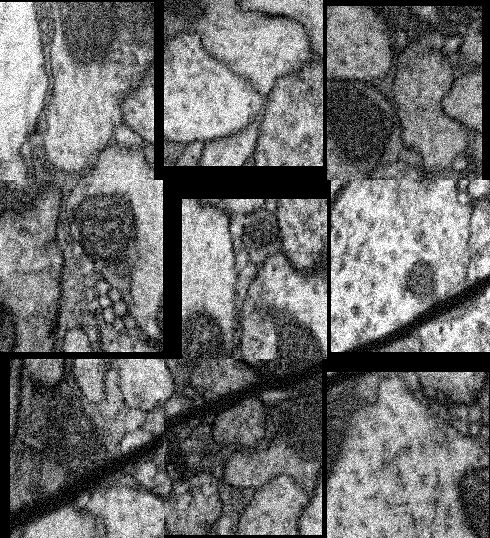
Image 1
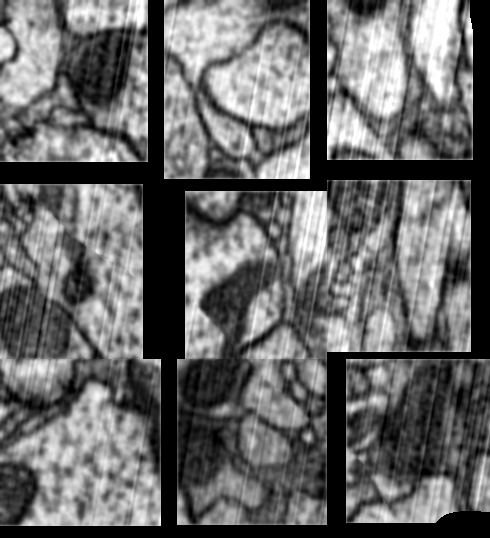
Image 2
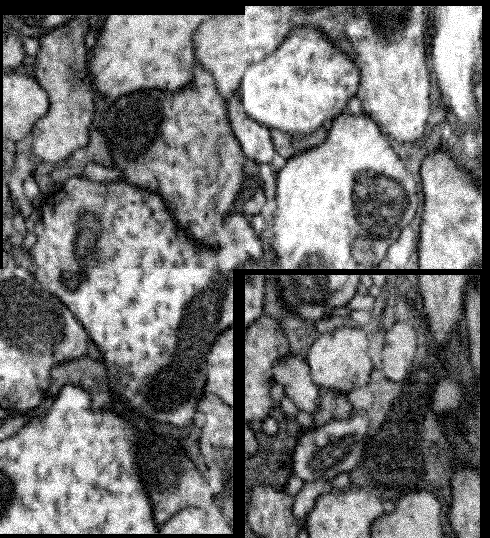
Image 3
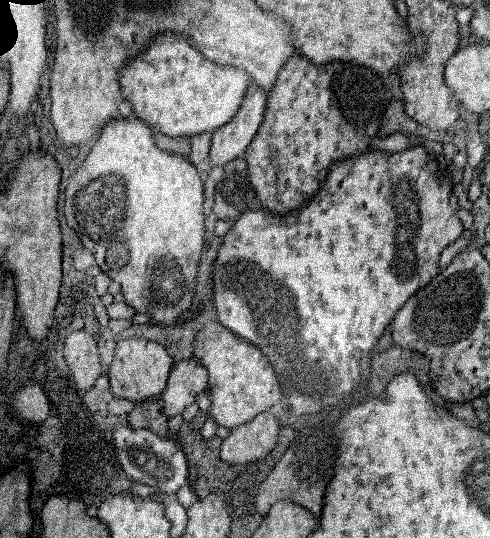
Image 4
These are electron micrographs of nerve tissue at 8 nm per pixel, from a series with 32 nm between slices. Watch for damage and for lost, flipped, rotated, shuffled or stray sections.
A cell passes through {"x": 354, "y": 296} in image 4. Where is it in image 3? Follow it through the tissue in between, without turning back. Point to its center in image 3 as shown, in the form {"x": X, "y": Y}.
{"x": 164, "y": 302}

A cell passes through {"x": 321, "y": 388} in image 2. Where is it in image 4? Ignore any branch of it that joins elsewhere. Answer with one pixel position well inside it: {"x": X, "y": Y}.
{"x": 186, "y": 379}

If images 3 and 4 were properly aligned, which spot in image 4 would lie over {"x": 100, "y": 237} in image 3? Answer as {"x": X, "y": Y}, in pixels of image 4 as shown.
{"x": 392, "y": 209}

